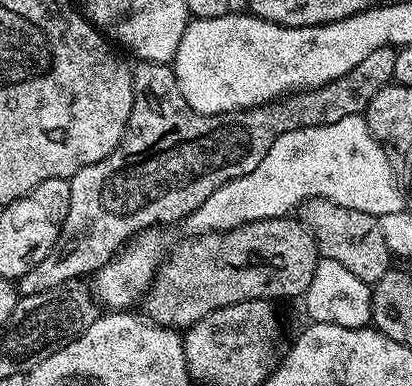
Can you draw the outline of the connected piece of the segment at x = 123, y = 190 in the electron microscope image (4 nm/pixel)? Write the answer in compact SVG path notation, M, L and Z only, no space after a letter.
M387 46L380 50L372 50L372 54L368 54L368 58L364 58L364 62L360 62L360 66L356 66L356 70L352 70L348 74L344 74L340 78L336 78L331 84L325 84L319 88L308 88L301 92L295 92L289 96L284 96L276 100L271 100L269 104L261 104L258 108L246 108L242 112L227 112L224 116L201 116L197 112L191 110L188 102L184 102L184 98L178 89L176 82L176 74L173 67L169 63L157 64L154 61L141 61L133 65L134 73L134 97L132 98L132 114L128 118L128 126L124 130L124 134L118 143L121 151L118 152L118 168L121 169L123 177L118 176L118 192L112 193L108 190L106 194L102 194L102 198L89 198L86 192L86 184L88 174L86 170L77 172L70 180L70 205L68 206L68 214L62 223L62 229L58 235L58 242L54 249L48 254L48 258L44 258L44 262L40 262L36 266L32 266L32 270L28 270L28 274L24 274L16 281L18 286L19 297L31 296L32 294L44 294L44 290L52 290L59 288L62 284L69 284L77 281L78 276L89 277L91 274L98 271L107 264L109 260L113 260L116 253L123 246L131 243L134 237L139 232L157 229L158 224L174 224L185 221L187 216L193 214L198 207L204 202L204 198L208 198L208 194L212 194L216 190L220 190L220 186L224 186L224 182L232 182L232 178L240 178L244 174L249 174L256 166L260 166L260 158L264 158L264 154L268 154L268 150L272 146L272 142L276 142L276 138L280 138L280 134L288 134L292 130L300 130L301 128L311 128L312 126L324 126L329 123L340 122L340 118L348 118L365 113L368 102L372 102L380 89L386 87L394 78L394 67L396 66L396 58L394 57L395 49Z

